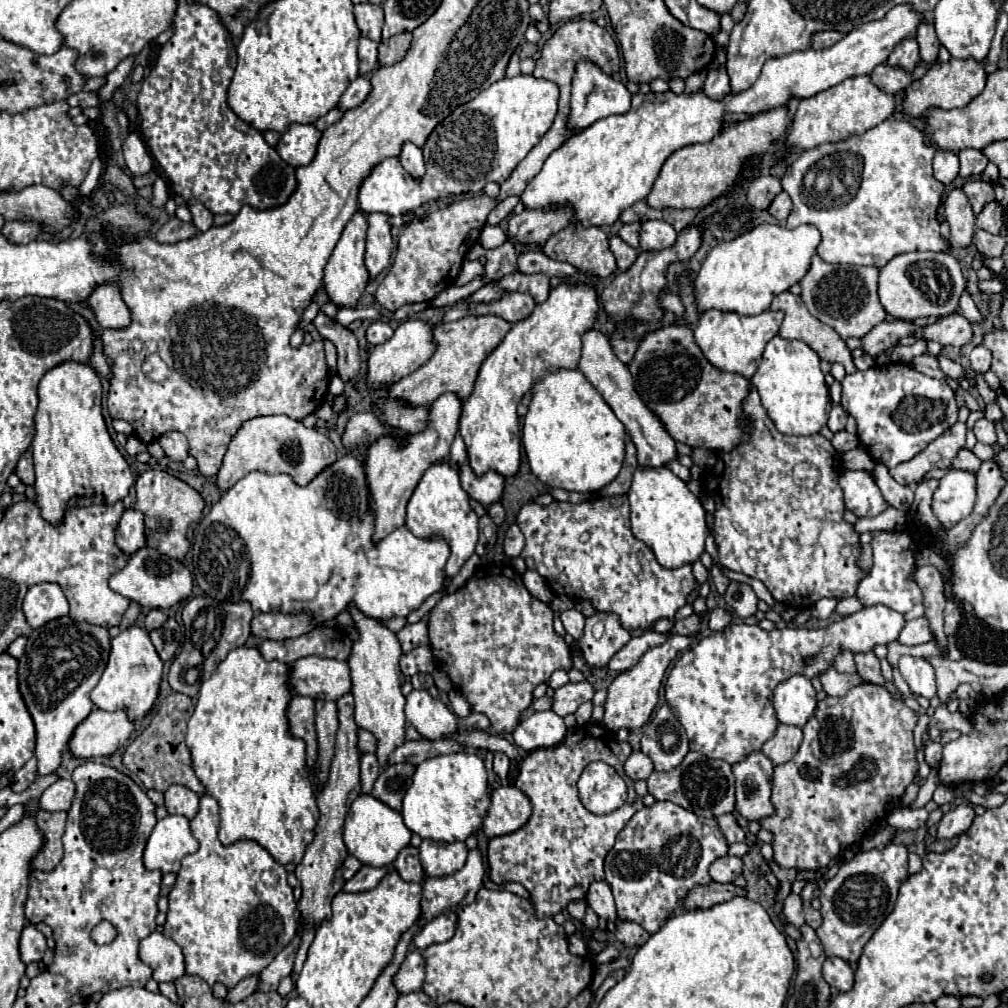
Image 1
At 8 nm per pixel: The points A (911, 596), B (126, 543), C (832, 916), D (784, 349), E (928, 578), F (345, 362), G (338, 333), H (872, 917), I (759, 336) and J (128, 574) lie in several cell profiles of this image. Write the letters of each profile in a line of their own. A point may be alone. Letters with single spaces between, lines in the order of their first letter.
A
B
C H
D
E
F G
I
J

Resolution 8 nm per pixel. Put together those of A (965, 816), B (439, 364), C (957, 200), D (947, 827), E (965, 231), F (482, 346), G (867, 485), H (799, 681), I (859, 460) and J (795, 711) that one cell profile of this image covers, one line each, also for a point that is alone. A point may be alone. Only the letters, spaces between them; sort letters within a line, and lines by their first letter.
A D
B F
C E
G
H J
I

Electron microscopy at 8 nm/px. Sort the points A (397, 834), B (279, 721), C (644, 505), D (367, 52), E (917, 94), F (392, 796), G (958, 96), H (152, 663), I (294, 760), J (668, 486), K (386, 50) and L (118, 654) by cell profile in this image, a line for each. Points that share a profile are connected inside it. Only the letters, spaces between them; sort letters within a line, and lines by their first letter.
A
B I
C J
D
E G
F
H L
K

